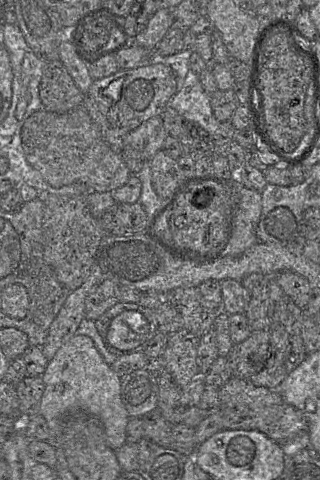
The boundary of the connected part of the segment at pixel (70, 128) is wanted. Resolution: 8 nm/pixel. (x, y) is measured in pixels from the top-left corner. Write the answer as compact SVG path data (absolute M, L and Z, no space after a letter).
M82 106L64 114L45 109L35 112L25 120L20 137L26 161L52 187L83 183L90 191L113 192L131 176L120 150L113 150L108 145Z

